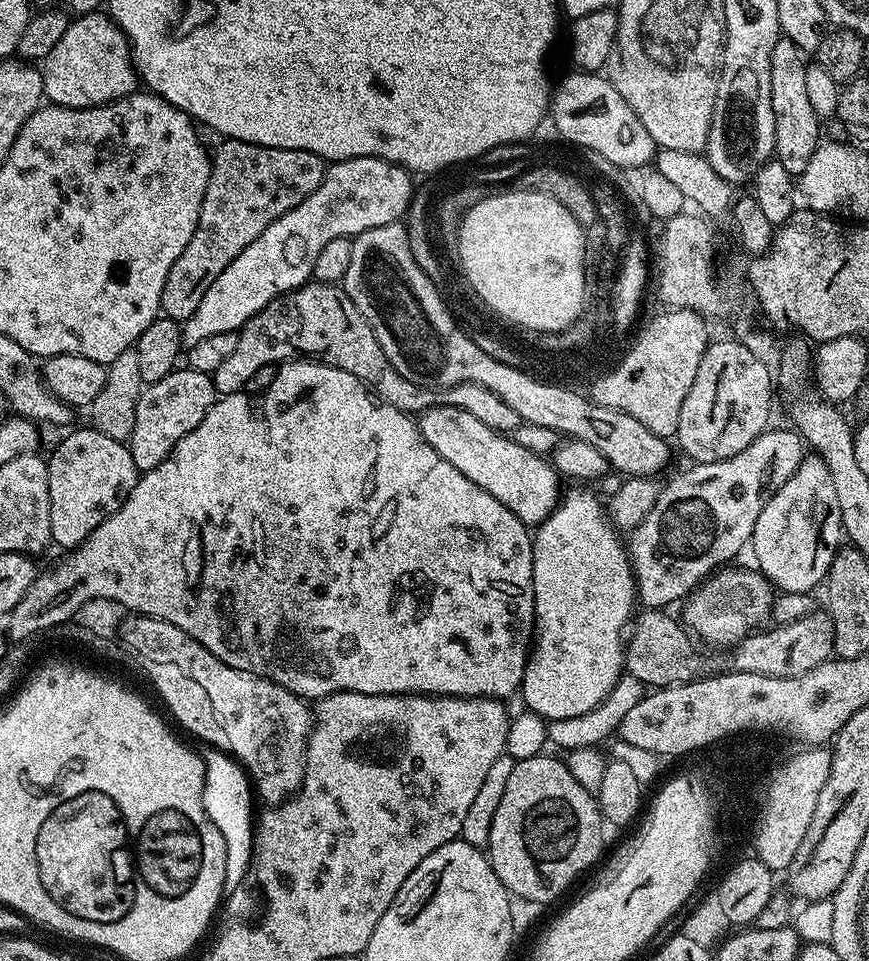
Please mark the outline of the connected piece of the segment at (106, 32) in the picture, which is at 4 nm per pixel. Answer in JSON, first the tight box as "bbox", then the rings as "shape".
{"bbox":[42,11,138,108],"shape":[[[103,11],[77,15],[69,23],[58,46],[42,61],[47,103],[63,108],[96,108],[130,96],[138,88],[138,73],[132,63],[132,47],[124,31]]]}

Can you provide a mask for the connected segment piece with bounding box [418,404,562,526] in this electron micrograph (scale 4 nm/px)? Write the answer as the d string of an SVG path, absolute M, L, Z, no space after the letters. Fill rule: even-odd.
M438 404L435 408L419 413L418 423L422 438L426 438L426 442L430 442L430 446L434 446L434 450L438 450L438 454L450 462L450 466L462 470L462 474L486 490L486 494L494 494L494 498L498 498L498 502L502 502L502 506L510 509L524 524L539 526L556 509L562 495L562 477L552 467L551 459L531 452L526 446L520 446L512 440L511 435L496 432L483 422L478 422L474 414L466 414L466 410L458 410L454 406Z

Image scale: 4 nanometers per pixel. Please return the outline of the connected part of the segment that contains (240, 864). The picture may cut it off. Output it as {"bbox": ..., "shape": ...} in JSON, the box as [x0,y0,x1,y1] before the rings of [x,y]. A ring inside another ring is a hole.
{"bbox":[201,746,254,896],"shape":[[[208,746],[201,751],[204,764],[203,805],[207,816],[222,834],[222,842],[226,842],[226,878],[222,882],[224,896],[234,894],[238,882],[246,874],[252,863],[252,833],[254,820],[250,818],[250,798],[252,799],[252,784],[243,765],[228,753]]]}

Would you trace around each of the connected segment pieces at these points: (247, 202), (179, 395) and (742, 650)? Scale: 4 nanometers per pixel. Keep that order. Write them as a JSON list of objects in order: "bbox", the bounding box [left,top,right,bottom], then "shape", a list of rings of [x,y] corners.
[{"bbox":[160,139,325,322],"shape":[[[225,139],[223,143],[217,152],[211,153],[212,177],[202,198],[198,226],[190,242],[186,242],[186,250],[178,254],[178,262],[170,266],[170,274],[166,274],[166,286],[162,286],[160,311],[167,319],[177,322],[188,320],[190,314],[198,310],[202,294],[210,290],[210,282],[214,282],[214,278],[218,278],[218,274],[222,274],[222,270],[226,270],[226,266],[230,266],[230,262],[234,262],[234,258],[238,258],[238,254],[242,254],[242,250],[246,250],[246,246],[250,246],[250,242],[254,242],[254,238],[258,238],[258,234],[262,234],[262,230],[270,226],[270,222],[294,210],[294,206],[298,206],[310,194],[314,194],[314,190],[318,190],[318,186],[324,180],[325,161],[306,150],[271,148],[241,140]]]},{"bbox":[126,366,218,473],"shape":[[[187,366],[177,367],[166,374],[166,378],[147,385],[136,403],[134,430],[126,441],[137,473],[149,472],[161,464],[172,453],[177,442],[186,438],[186,434],[190,434],[190,430],[197,428],[202,418],[206,418],[217,399],[218,393],[211,375]]]},{"bbox":[731,610,834,678],"shape":[[[813,610],[796,620],[780,622],[777,628],[756,630],[731,649],[731,671],[749,671],[770,678],[794,678],[826,662],[834,652],[834,626],[827,611]]]}]

